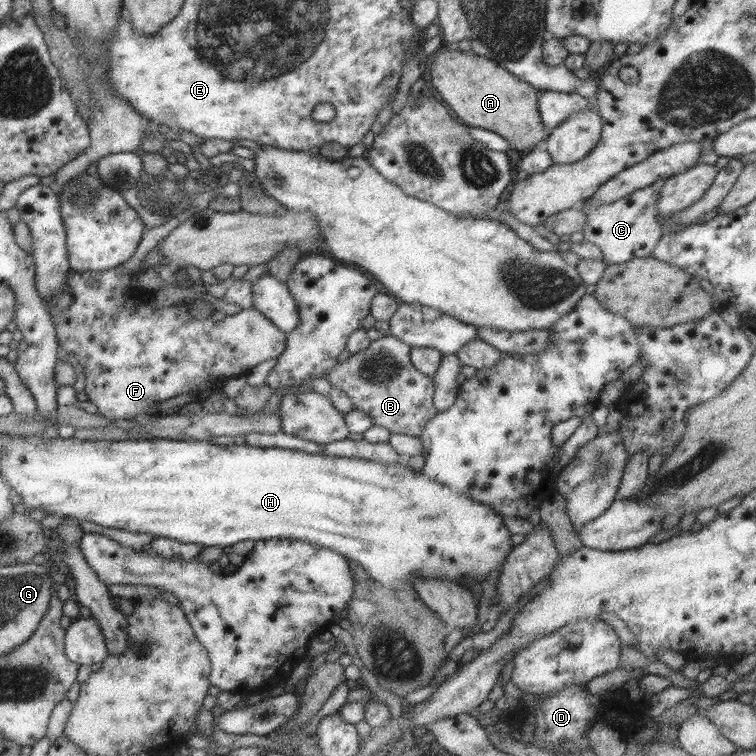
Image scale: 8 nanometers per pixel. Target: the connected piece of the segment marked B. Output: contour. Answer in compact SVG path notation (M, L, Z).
M384 334L372 340L365 349L349 355L345 361L337 361L322 377L331 387L347 395L354 410L365 413L372 425L382 427L390 434L418 438L437 410L432 404L433 381L413 367L410 348L394 336Z

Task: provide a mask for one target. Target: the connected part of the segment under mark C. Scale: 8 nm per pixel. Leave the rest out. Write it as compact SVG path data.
M659 178L653 184L643 186L643 189L635 190L611 204L592 206L589 197L581 202L582 205L577 205L581 213L587 217L587 226L581 232L583 239L599 247L601 260L606 265L627 262L633 258L651 257L651 252L659 242L663 231L656 218L656 195L663 183L665 178Z

